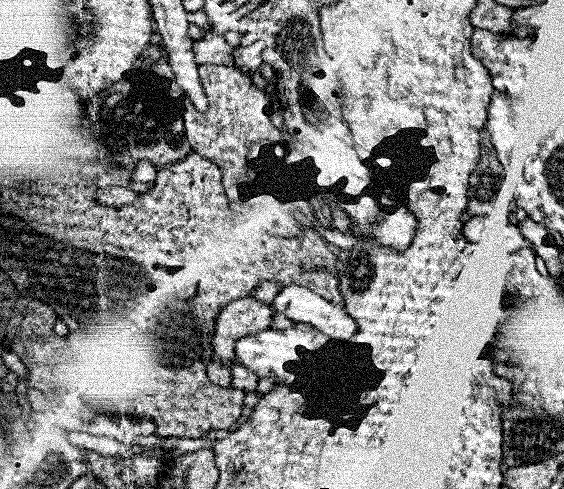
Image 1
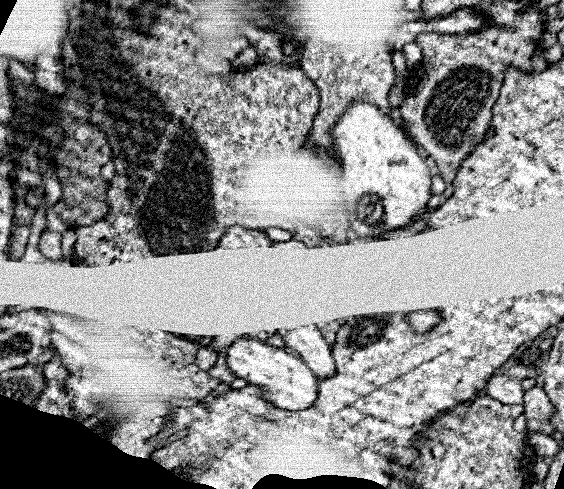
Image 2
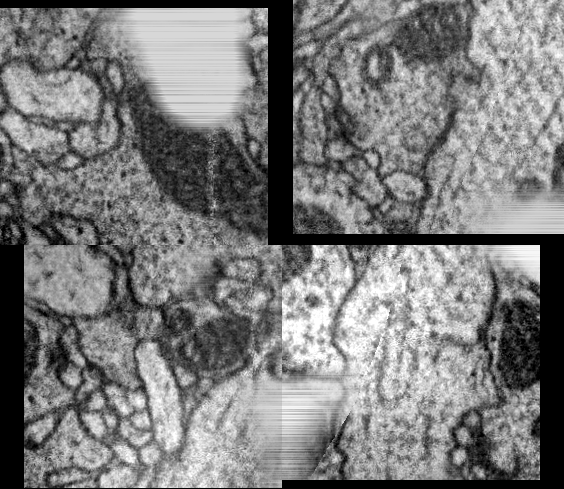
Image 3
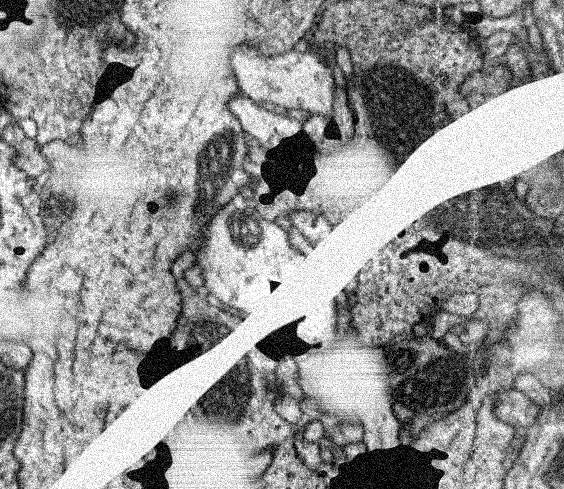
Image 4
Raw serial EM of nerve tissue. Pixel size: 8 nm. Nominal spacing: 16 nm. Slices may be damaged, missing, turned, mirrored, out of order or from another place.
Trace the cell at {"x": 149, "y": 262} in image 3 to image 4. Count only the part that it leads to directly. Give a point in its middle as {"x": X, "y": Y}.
{"x": 440, "y": 223}

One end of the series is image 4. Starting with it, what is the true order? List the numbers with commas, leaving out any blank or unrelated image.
4, 3, 2, 1

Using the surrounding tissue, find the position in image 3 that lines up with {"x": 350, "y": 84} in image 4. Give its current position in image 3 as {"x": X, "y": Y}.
{"x": 120, "y": 99}

